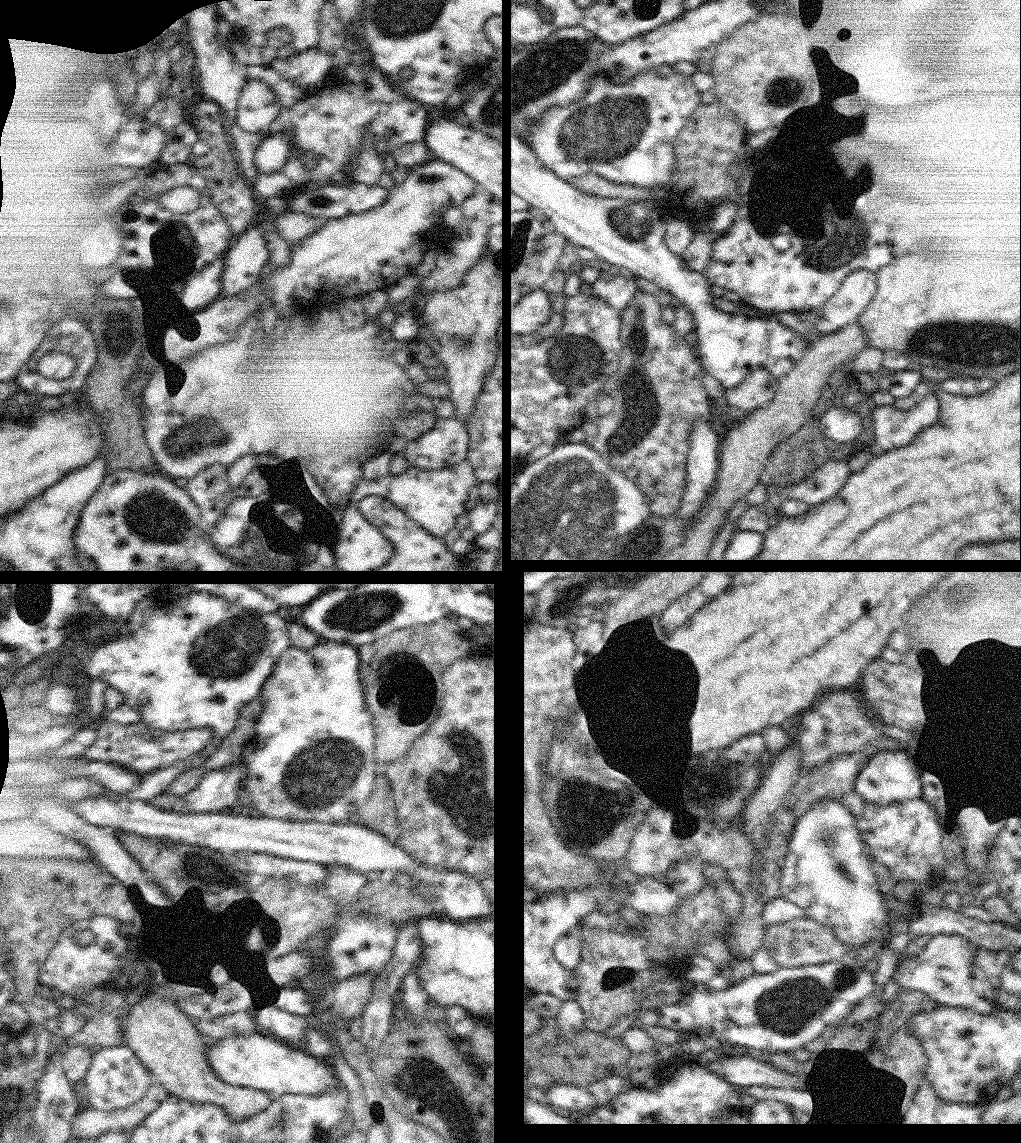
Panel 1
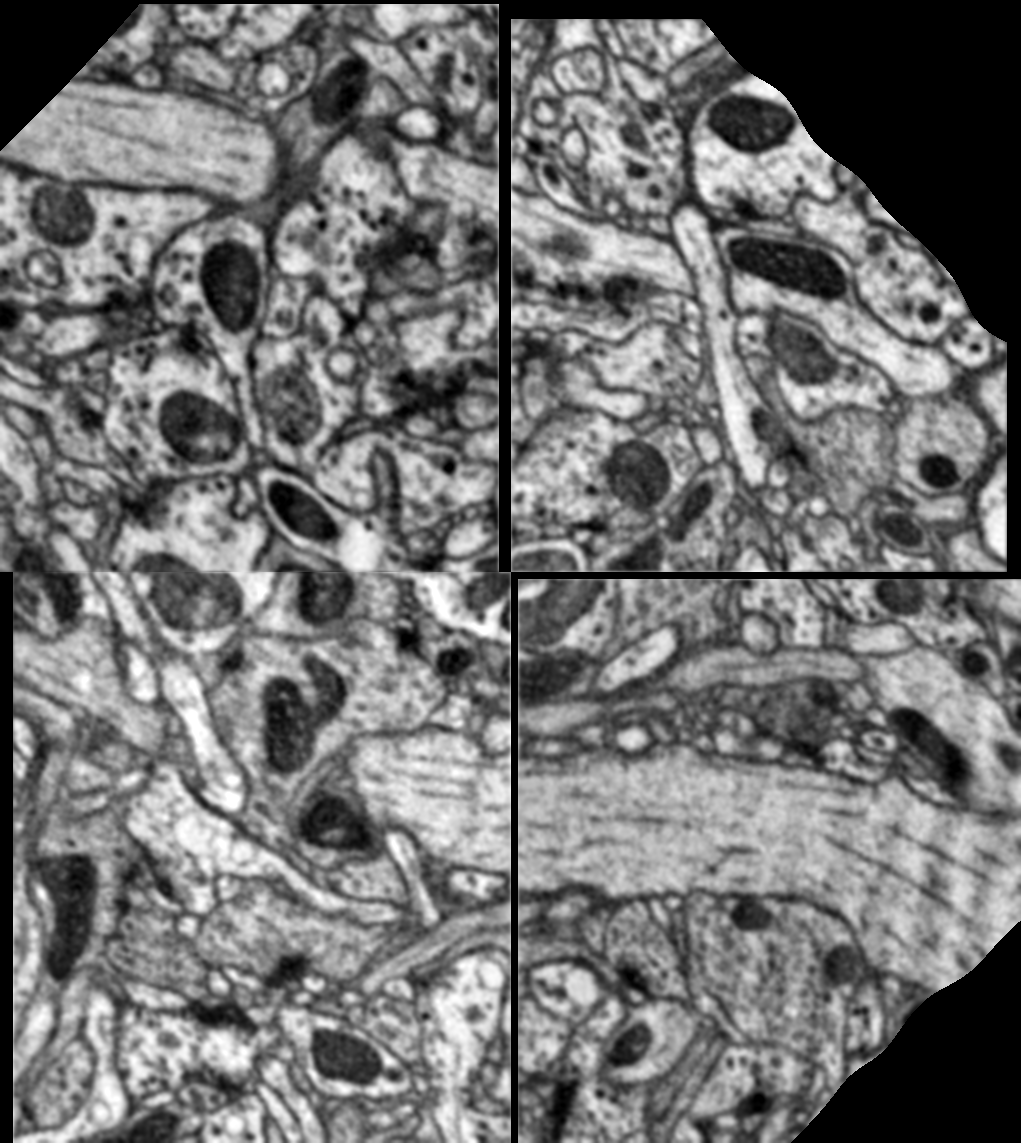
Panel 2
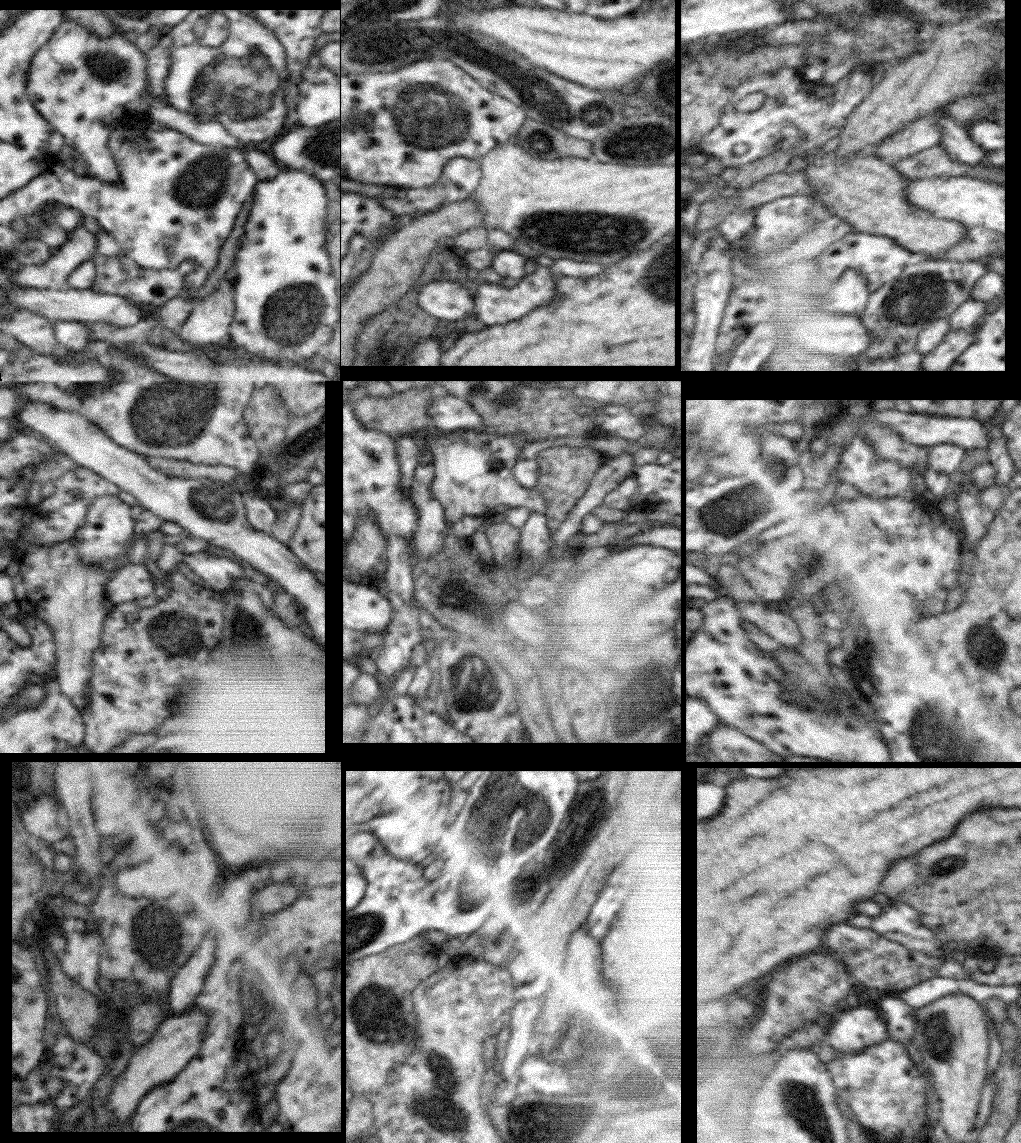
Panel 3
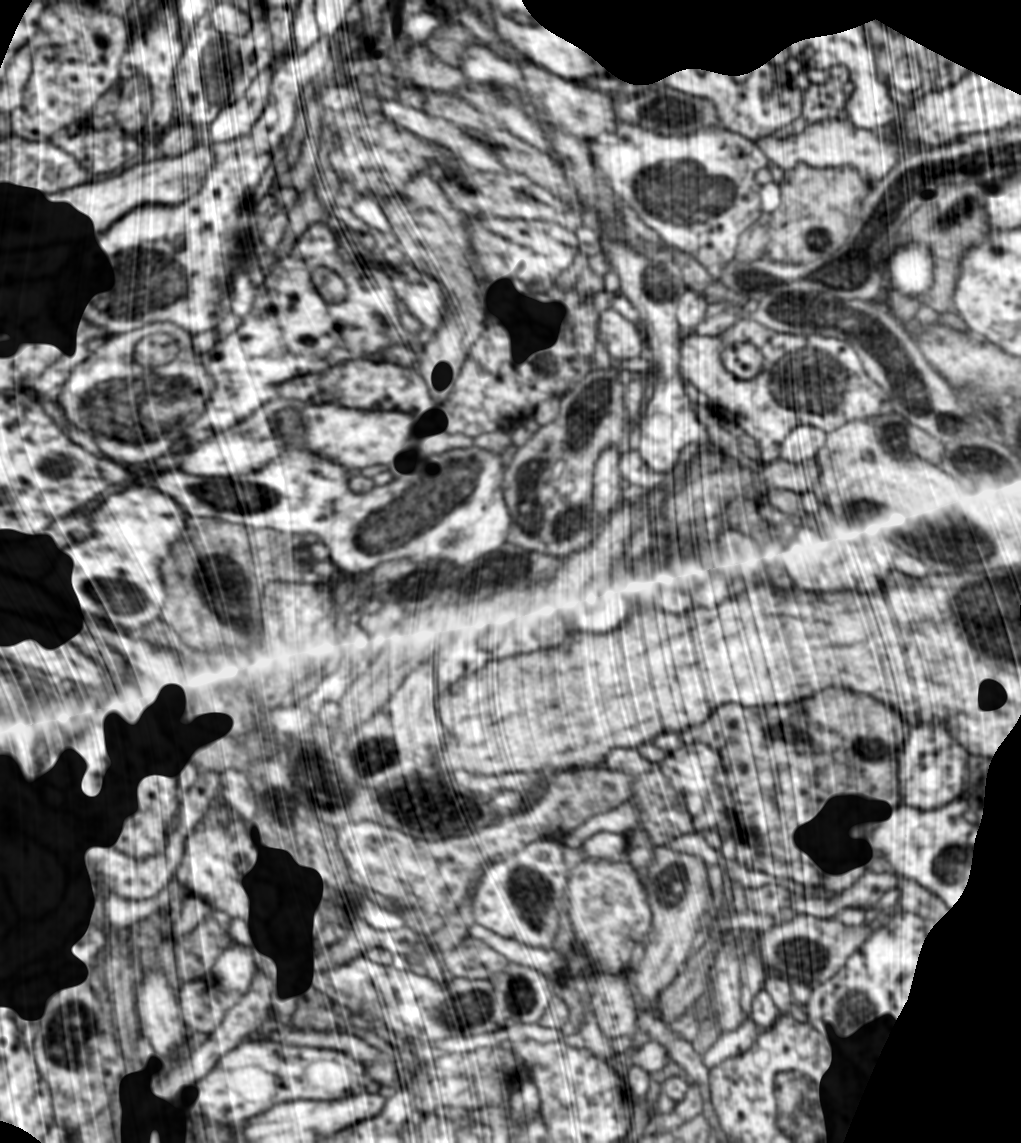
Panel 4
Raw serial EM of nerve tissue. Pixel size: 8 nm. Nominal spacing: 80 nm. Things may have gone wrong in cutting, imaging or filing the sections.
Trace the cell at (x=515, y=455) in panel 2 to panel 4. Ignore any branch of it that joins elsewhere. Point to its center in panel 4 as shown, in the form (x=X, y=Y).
(x=361, y=384)

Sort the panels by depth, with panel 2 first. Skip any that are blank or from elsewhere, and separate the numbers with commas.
2, 1, 3, 4

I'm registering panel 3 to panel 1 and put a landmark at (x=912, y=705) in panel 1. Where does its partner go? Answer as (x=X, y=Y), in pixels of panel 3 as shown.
(x=883, y=965)

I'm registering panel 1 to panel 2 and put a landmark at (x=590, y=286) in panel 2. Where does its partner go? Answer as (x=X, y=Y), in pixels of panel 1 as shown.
(x=409, y=256)

